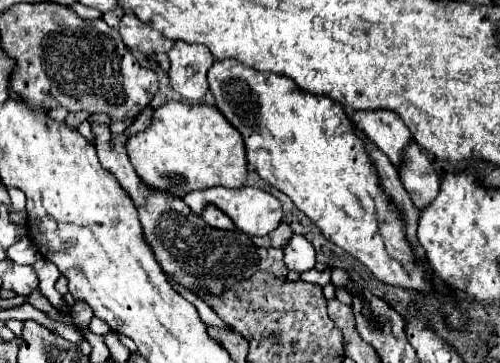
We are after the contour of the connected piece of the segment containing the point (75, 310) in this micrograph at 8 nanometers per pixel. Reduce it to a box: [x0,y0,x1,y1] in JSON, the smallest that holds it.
[71,302,93,328]

